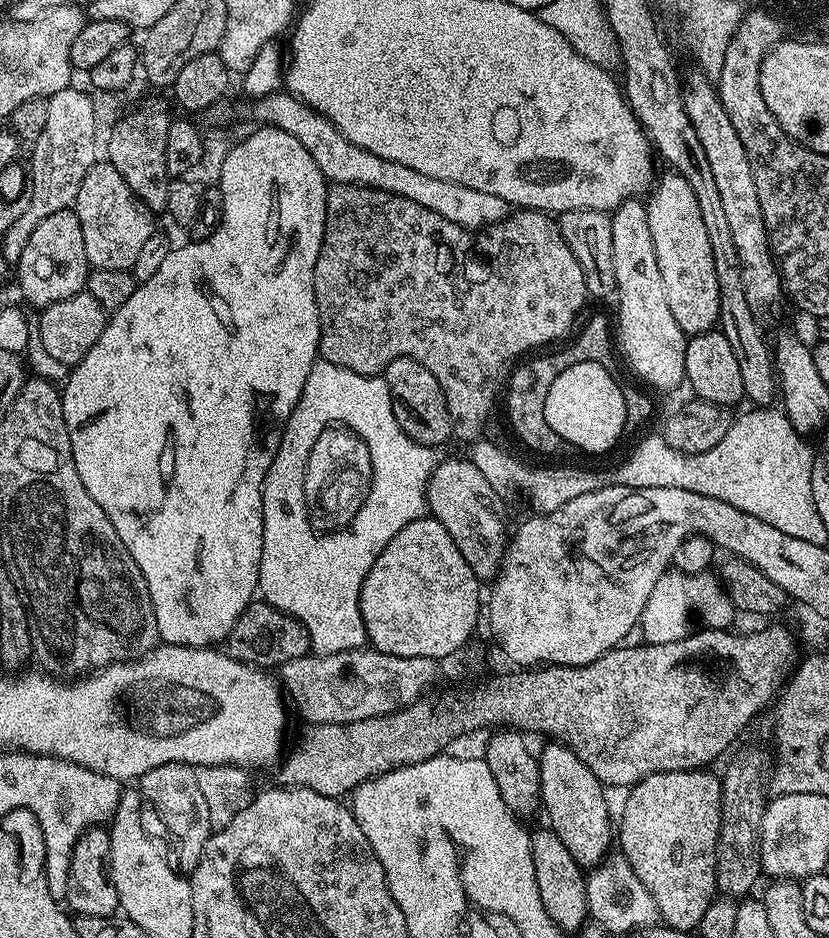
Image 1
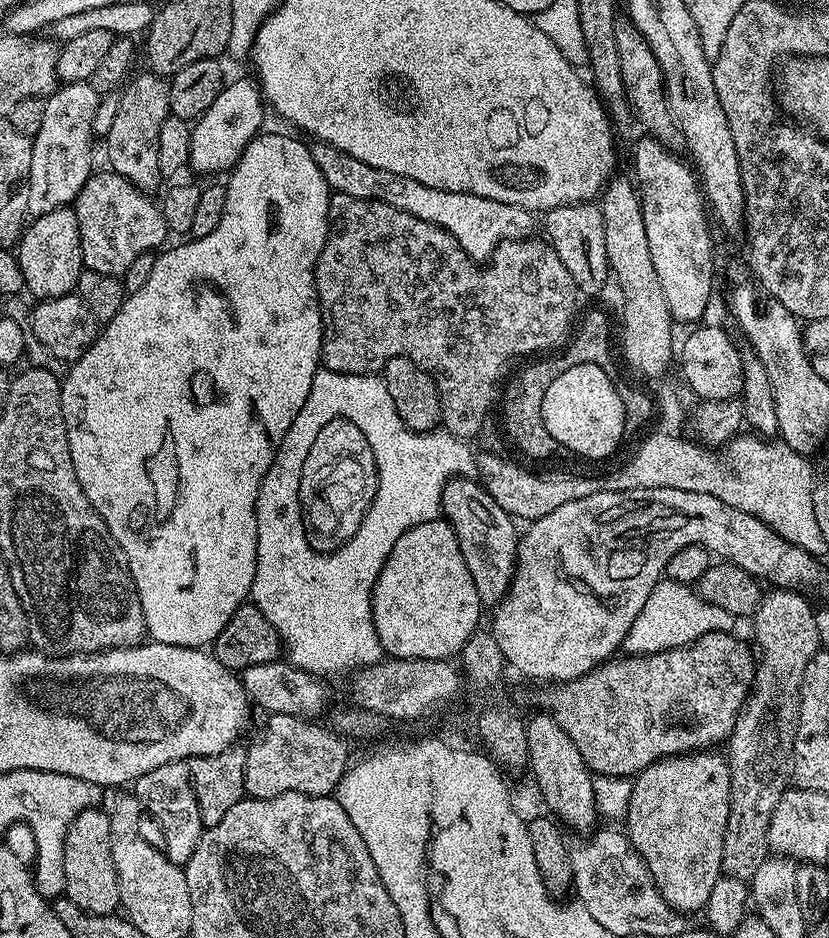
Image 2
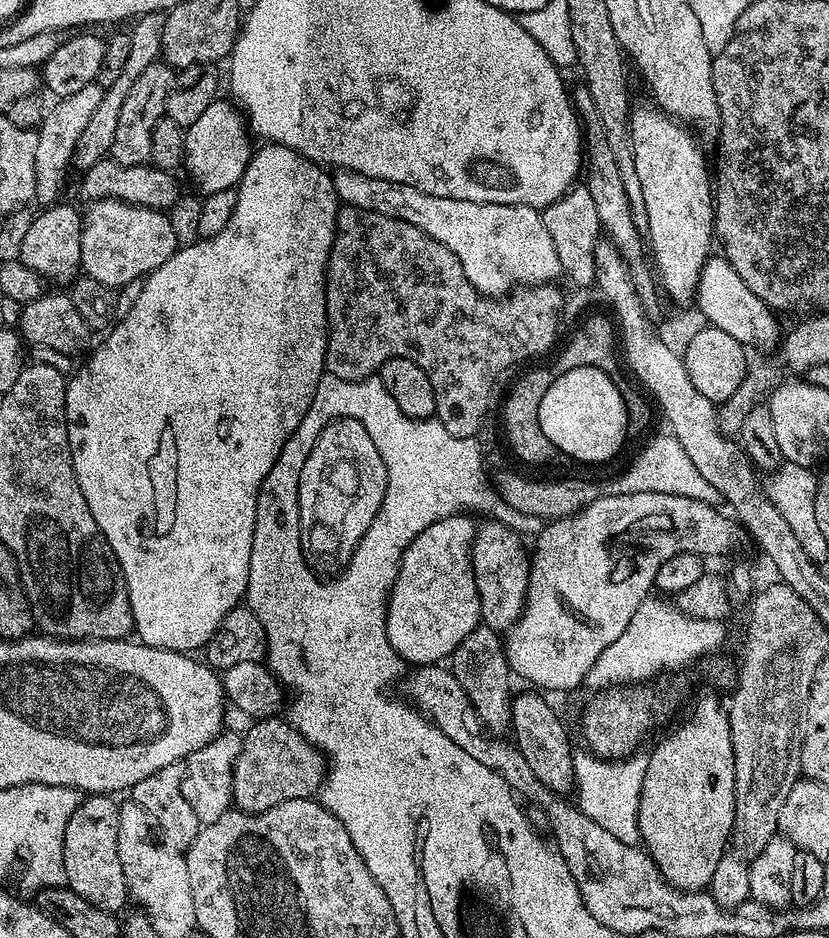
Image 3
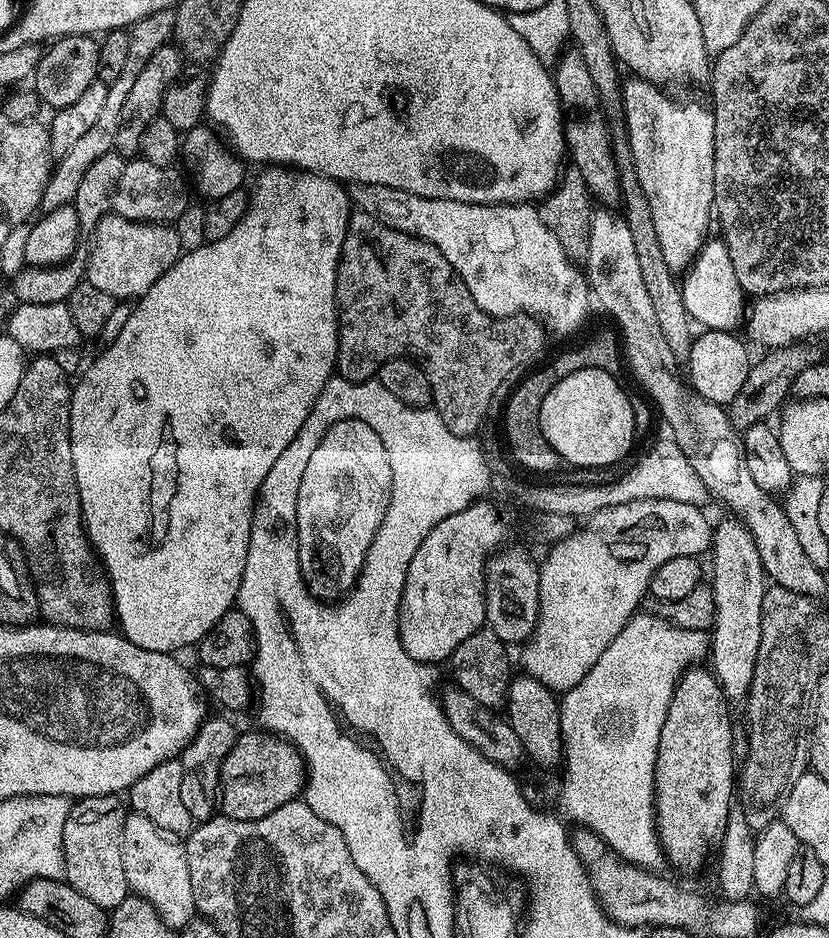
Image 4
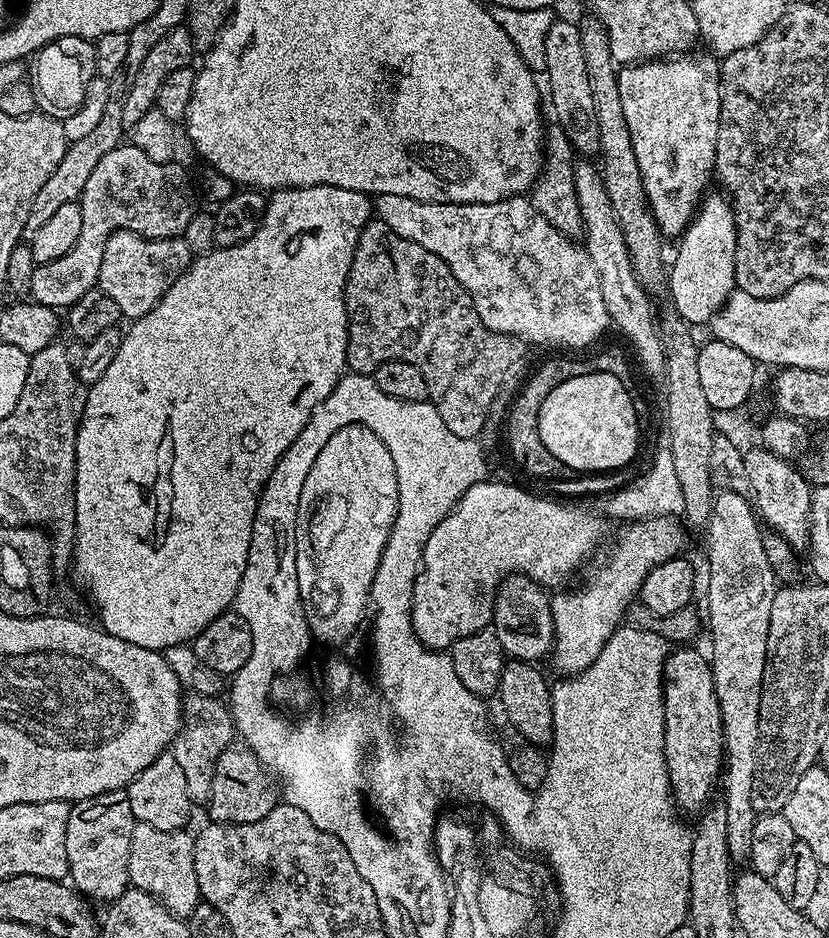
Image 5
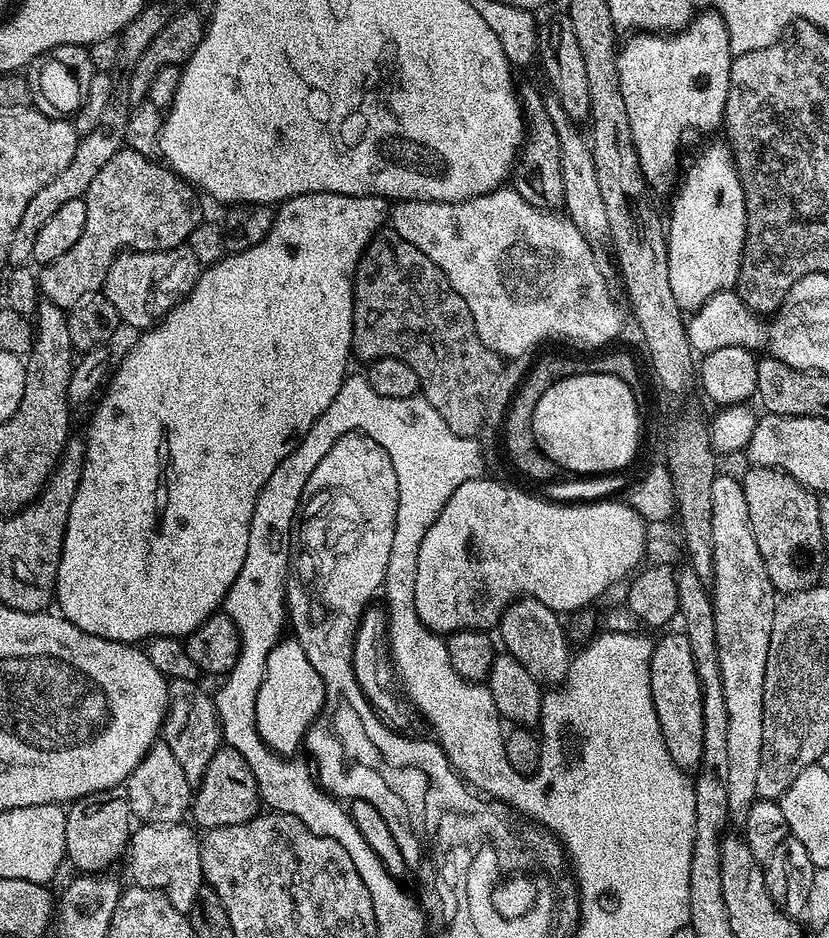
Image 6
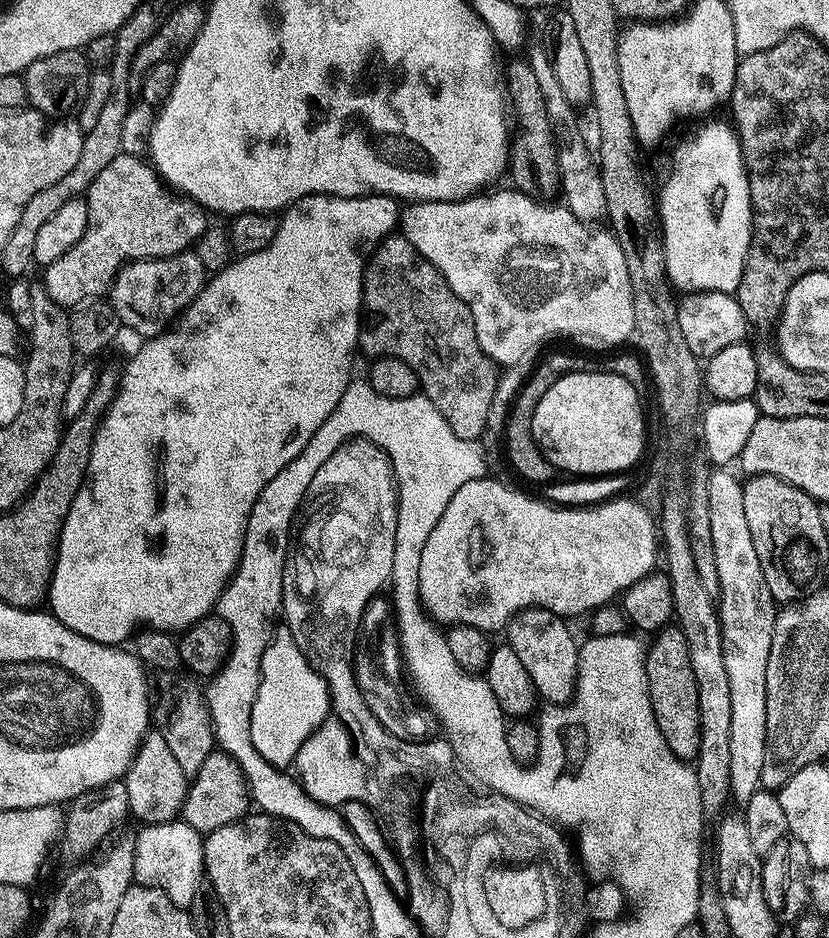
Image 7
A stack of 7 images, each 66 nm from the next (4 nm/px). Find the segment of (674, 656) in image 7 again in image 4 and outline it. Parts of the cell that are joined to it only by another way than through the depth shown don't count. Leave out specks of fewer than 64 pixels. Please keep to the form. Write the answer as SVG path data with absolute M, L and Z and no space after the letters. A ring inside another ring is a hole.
M693 666L686 669L680 675L680 681L676 683L676 689L672 695L670 706L666 710L666 722L662 726L662 734L658 742L658 758L656 759L656 769L654 770L654 782L656 783L656 833L660 839L660 845L665 853L684 872L696 872L704 864L704 859L708 856L708 851L717 847L718 841L724 837L726 822L730 810L734 807L734 793L738 788L738 752L732 745L732 716L728 713L729 701L724 698L722 686L716 681L715 672L704 666Z

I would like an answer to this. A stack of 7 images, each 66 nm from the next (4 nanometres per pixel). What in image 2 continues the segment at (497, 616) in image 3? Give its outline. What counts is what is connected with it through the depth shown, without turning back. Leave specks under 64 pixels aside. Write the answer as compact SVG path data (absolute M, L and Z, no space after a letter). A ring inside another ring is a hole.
M472 478L450 480L444 487L442 516L451 524L458 538L462 558L466 558L466 566L470 570L474 590L478 590L481 605L485 609L495 609L510 590L514 578L518 543L517 521L498 506L480 482Z

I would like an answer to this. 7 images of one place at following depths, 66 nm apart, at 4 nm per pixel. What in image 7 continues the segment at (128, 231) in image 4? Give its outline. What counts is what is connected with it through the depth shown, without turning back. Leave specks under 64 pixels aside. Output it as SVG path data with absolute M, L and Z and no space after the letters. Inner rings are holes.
M192 250L162 260L136 260L126 264L116 276L110 303L127 331L129 328L143 338L161 336L195 302L209 276L202 266L202 258Z

